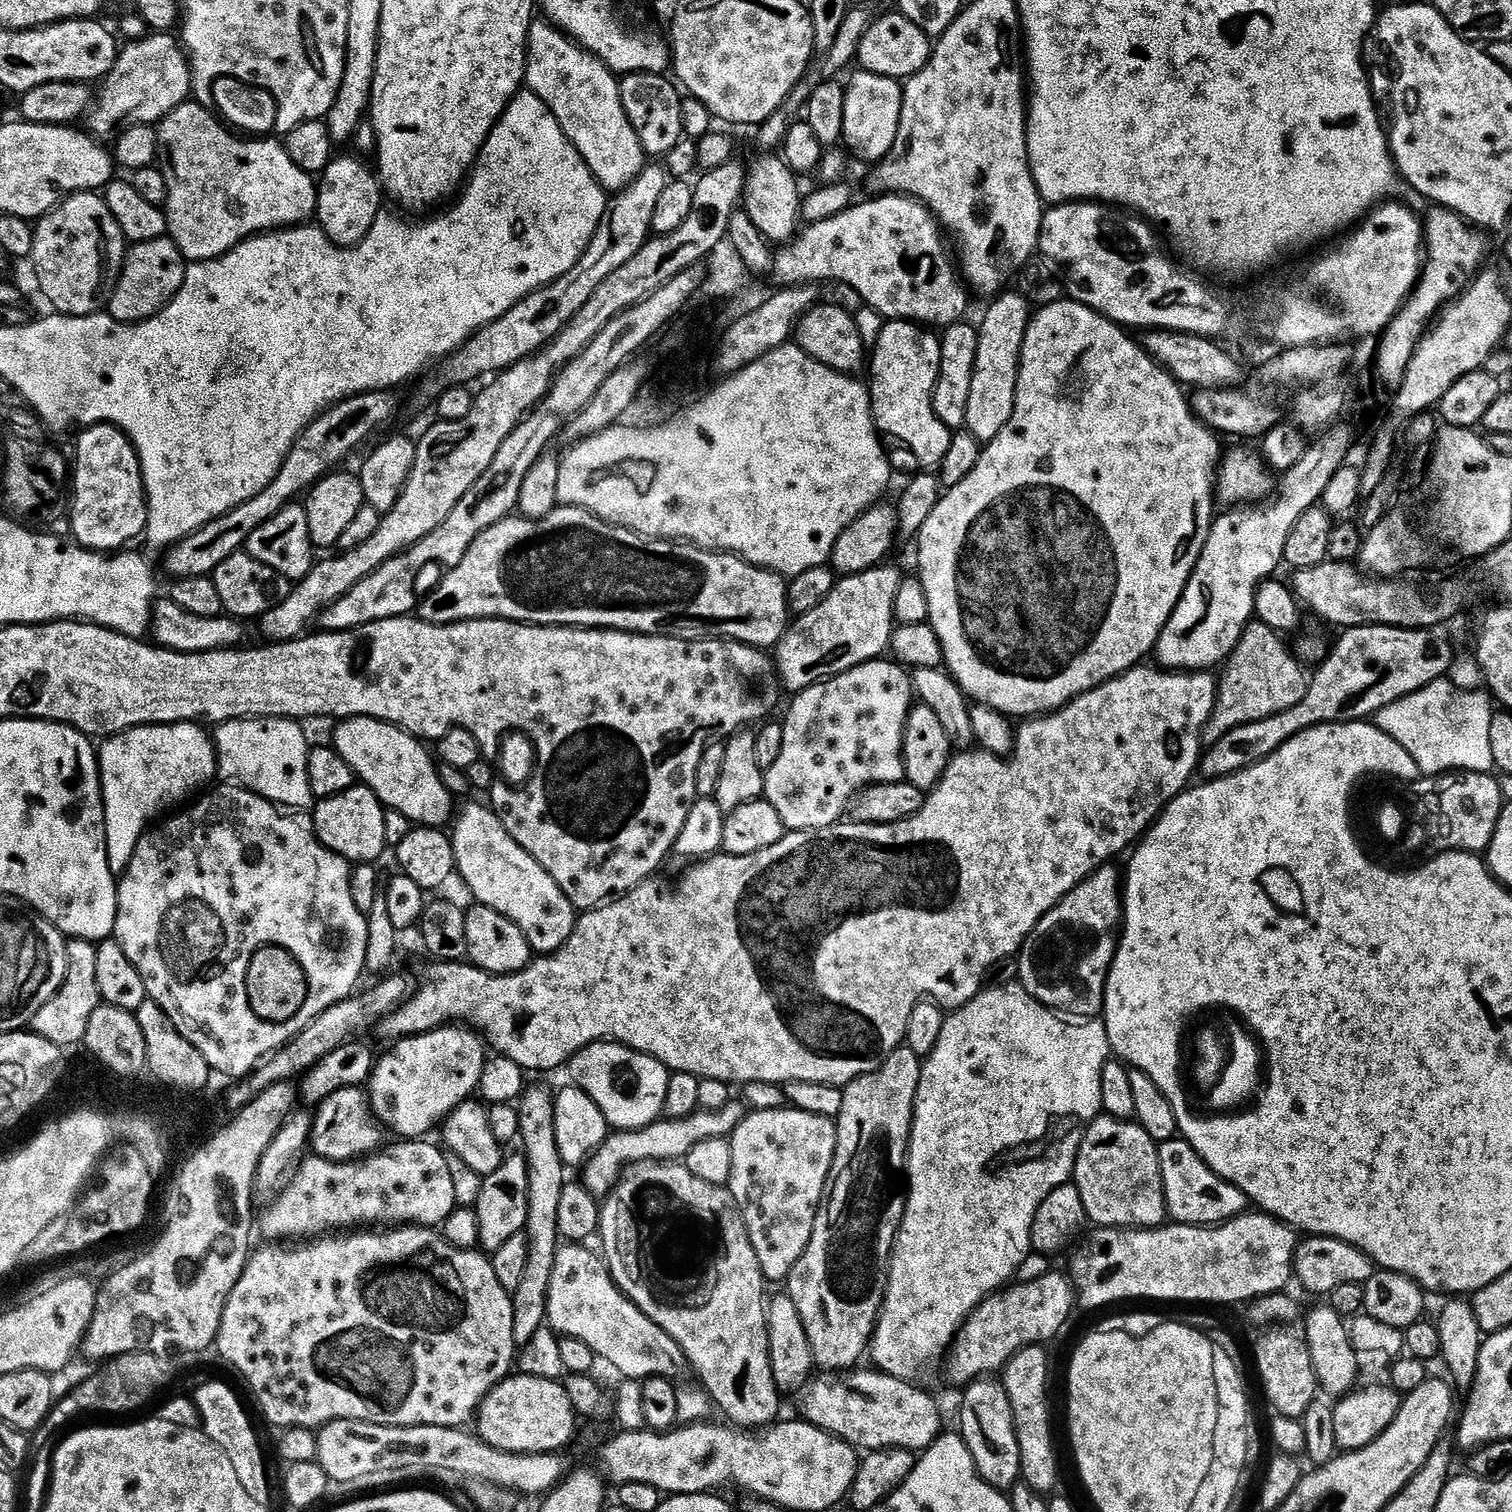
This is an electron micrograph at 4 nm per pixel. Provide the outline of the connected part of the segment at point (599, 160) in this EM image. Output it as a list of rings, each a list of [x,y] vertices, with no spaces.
[[[534,22],[528,31],[524,84],[527,91],[542,98],[550,114],[558,118],[558,126],[562,126],[566,138],[570,138],[570,142],[576,147],[578,154],[584,159],[605,193],[615,194],[634,183],[646,166],[646,153],[635,134],[634,126],[630,124],[626,110],[623,109],[617,73],[610,71],[593,52],[581,48],[567,32],[561,32],[559,28],[547,22]]]

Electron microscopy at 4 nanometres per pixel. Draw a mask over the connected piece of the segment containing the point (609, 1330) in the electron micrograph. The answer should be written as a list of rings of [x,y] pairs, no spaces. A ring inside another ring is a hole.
[[[576,1242],[559,1249],[554,1262],[553,1276],[550,1278],[547,1327],[561,1337],[590,1346],[590,1350],[594,1350],[603,1363],[605,1360],[606,1363],[613,1364],[621,1372],[621,1377],[632,1381],[640,1382],[647,1377],[659,1377],[664,1373],[672,1374],[670,1372],[678,1371],[680,1364],[685,1363],[684,1353],[666,1335],[662,1326],[650,1322],[650,1318],[646,1318],[646,1314],[642,1314],[642,1310],[617,1288],[608,1272],[608,1265],[597,1253],[596,1256],[588,1246],[581,1246]]]

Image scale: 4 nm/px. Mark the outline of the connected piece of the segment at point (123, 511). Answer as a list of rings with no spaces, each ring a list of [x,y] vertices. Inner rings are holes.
[[[90,424],[83,429],[84,432],[76,440],[76,465],[72,468],[72,536],[77,545],[88,549],[89,552],[102,552],[105,554],[116,554],[119,548],[127,546],[131,540],[136,540],[145,535],[148,526],[148,502],[144,495],[144,479],[140,473],[140,459],[136,448],[127,434],[117,424]]]

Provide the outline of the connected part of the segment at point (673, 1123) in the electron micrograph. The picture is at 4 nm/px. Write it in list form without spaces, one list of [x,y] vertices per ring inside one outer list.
[[[732,1098],[722,1109],[713,1112],[697,1110],[691,1116],[680,1119],[661,1118],[656,1123],[638,1130],[613,1131],[604,1139],[602,1146],[598,1146],[598,1150],[588,1159],[588,1163],[583,1165],[582,1187],[590,1190],[590,1194],[597,1198],[606,1198],[620,1183],[625,1168],[644,1160],[683,1161],[688,1152],[694,1150],[703,1140],[731,1137],[732,1131],[743,1122],[745,1115],[745,1105],[739,1099]]]

